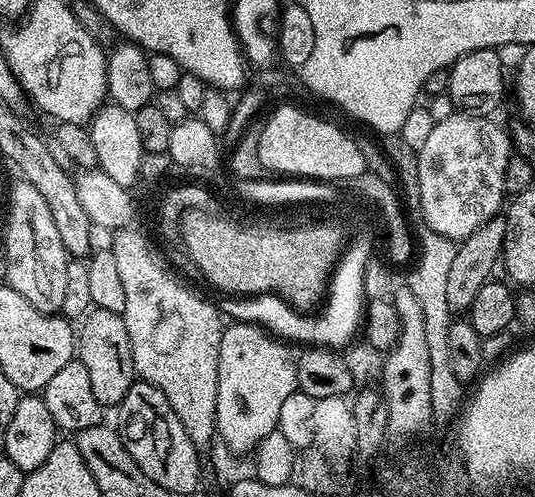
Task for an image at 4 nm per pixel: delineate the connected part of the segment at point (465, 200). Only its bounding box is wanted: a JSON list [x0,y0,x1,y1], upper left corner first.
[417,111,513,243]

